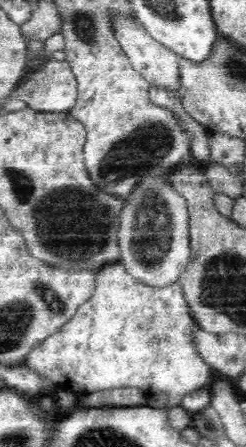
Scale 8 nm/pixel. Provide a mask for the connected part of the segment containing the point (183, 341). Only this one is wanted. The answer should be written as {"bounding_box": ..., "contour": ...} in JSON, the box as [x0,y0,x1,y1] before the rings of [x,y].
{"bounding_box":[22,262,212,406],"contour":[[[119,262],[96,271],[95,288],[89,300],[79,306],[77,314],[59,331],[33,348],[25,356],[22,366],[34,374],[43,375],[55,387],[67,386],[71,392],[97,392],[133,386],[145,394],[167,392],[167,406],[179,406],[186,394],[198,388],[208,388],[212,382],[211,366],[200,356],[195,330],[199,330],[199,326],[178,282],[163,288],[149,286],[131,276]]]}

